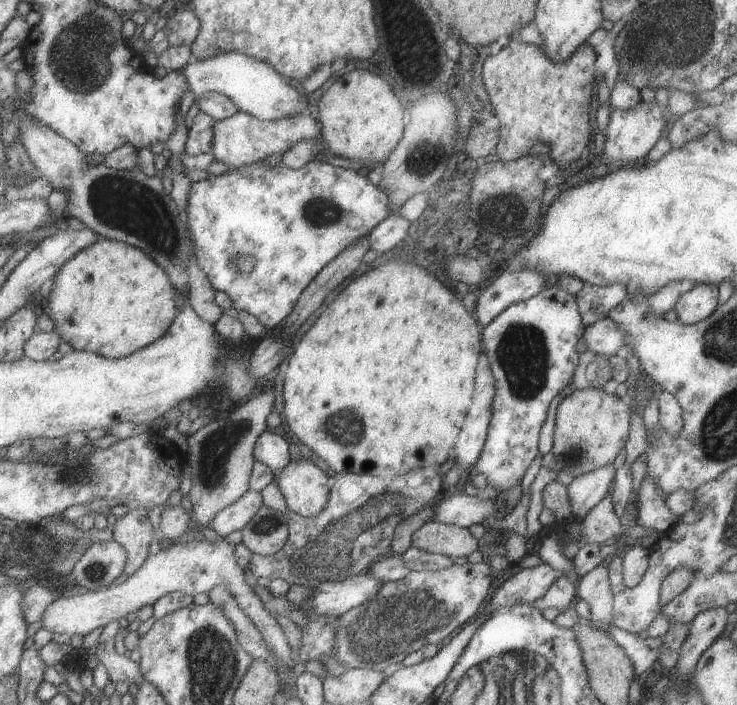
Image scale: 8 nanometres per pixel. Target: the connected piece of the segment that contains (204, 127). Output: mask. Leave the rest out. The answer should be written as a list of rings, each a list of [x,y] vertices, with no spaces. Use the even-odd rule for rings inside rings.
[[[201,110],[194,116],[185,146],[188,155],[196,156],[212,152],[215,124],[216,118]]]

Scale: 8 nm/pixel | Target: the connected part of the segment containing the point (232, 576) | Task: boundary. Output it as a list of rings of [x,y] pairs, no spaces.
[[[190,533],[190,535],[187,542],[175,543],[170,548],[160,550],[155,555],[149,555],[144,565],[120,585],[111,585],[98,591],[79,591],[72,596],[61,595],[45,610],[42,618],[42,628],[49,629],[55,634],[67,634],[70,636],[73,636],[73,634],[85,635],[93,632],[95,628],[105,627],[111,624],[113,620],[121,619],[122,617],[133,619],[139,609],[147,605],[154,605],[157,600],[163,598],[165,594],[169,594],[169,592],[183,591],[187,592],[187,594],[197,596],[199,592],[208,592],[211,591],[212,588],[219,586],[219,584],[225,584],[225,586],[236,595],[239,606],[247,612],[249,618],[255,623],[255,626],[263,633],[265,642],[267,642],[269,648],[273,650],[275,658],[283,664],[283,674],[289,674],[296,665],[295,660],[291,657],[292,646],[289,638],[283,626],[279,624],[278,618],[273,616],[268,608],[265,608],[263,599],[258,595],[254,587],[249,585],[249,582],[245,580],[246,569],[241,568],[239,560],[237,560],[235,544],[231,544],[231,542],[225,540],[224,537],[220,537],[214,542],[209,542],[209,540],[202,538],[198,534]]]

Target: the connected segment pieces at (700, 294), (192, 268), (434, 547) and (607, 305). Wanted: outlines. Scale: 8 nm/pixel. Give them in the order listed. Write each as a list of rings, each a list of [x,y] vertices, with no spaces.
[[[695,283],[683,289],[674,304],[676,320],[684,325],[707,318],[717,306],[717,287]]]
[[[193,245],[193,260],[189,264],[190,297],[193,308],[197,314],[207,322],[217,324],[224,315],[223,309],[217,304],[217,290],[209,280],[207,273],[199,266],[195,256],[195,245]]]
[[[437,521],[423,523],[411,534],[411,547],[445,556],[468,556],[477,549],[475,539],[467,528]]]
[[[584,283],[583,288],[573,294],[583,326],[591,326],[593,322],[607,317],[607,312],[626,297],[627,292],[621,284],[600,287]]]

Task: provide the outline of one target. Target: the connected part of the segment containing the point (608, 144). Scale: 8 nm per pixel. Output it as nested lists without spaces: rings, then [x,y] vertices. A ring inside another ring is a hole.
[[[639,100],[639,104],[635,104],[633,108],[625,110],[625,112],[611,107],[604,130],[604,148],[601,154],[607,160],[615,160],[615,162],[628,165],[646,162],[647,152],[660,136],[665,136],[666,128],[665,117],[655,100],[652,102]]]

